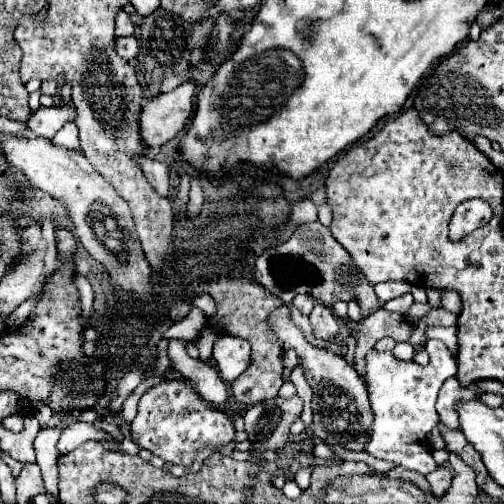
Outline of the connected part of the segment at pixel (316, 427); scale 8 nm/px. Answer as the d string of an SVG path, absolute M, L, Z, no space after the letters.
M281 305L267 317L269 329L275 333L275 337L281 341L283 351L295 349L299 357L299 365L303 367L303 375L307 383L313 389L313 425L311 433L313 437L319 437L325 443L337 443L353 451L363 451L363 443L367 441L367 427L371 427L371 405L367 397L367 389L359 373L341 357L327 349L317 349L311 345L303 331L291 321L289 307Z

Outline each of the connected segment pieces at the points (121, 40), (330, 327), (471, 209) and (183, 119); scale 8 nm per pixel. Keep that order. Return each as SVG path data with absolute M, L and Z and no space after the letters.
M117 37L115 39L115 49L117 51L127 51L129 59L137 59L139 55L139 43L135 37Z
M315 305L311 315L309 315L309 321L313 327L313 335L317 339L329 341L329 339L335 339L339 335L339 317L335 315L335 311L331 307Z
M470 199L461 203L451 219L451 241L461 241L467 233L487 224L492 217L492 209L482 199Z
M185 81L169 93L161 93L143 103L139 117L141 137L149 147L159 147L177 137L193 113L197 85Z

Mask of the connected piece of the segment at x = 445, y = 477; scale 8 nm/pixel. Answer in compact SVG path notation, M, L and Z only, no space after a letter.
M437 467L435 473L427 475L427 481L431 485L431 491L437 495L437 497L443 497L447 493L447 489L451 487L451 479L453 479L453 473L445 467Z

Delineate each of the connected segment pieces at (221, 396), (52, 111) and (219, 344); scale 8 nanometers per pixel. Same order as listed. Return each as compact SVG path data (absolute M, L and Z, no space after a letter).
M169 339L167 357L169 357L171 369L181 373L185 379L189 379L205 401L213 405L223 405L227 401L229 397L227 383L217 375L215 367L189 357L185 351L183 339Z
M39 107L37 111L33 111L27 119L25 125L29 129L29 133L37 135L37 137L47 137L53 139L53 135L67 123L73 121L75 117L75 107Z
M219 335L213 345L213 357L221 377L231 383L249 367L249 343L241 337Z

